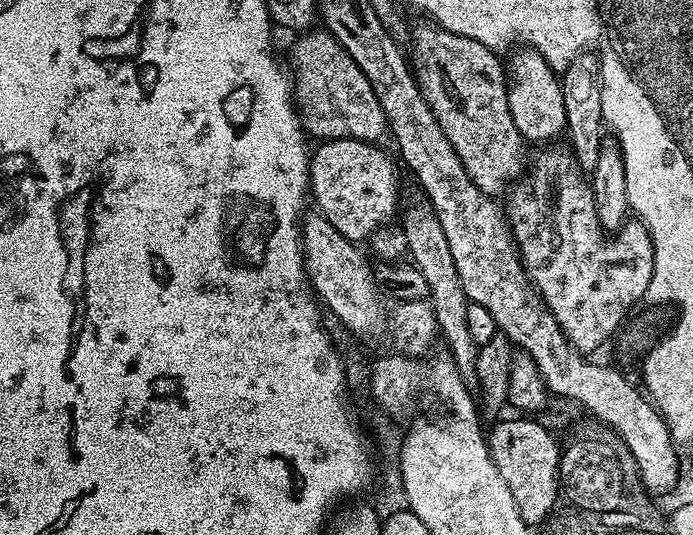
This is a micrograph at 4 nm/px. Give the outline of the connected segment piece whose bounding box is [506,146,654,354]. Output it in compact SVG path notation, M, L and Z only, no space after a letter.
M560 146L537 151L540 153L530 164L527 175L511 185L506 203L508 227L512 230L512 239L516 241L528 279L544 299L550 314L554 314L562 334L577 352L592 354L615 334L628 311L647 297L650 278L654 274L654 246L648 227L635 218L624 223L619 232L606 235L596 217L591 183L576 163L575 155L567 147L556 147Z

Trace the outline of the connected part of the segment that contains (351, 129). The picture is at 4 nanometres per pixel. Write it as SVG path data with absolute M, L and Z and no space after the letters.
M308 30L292 48L291 71L294 73L294 99L309 137L317 136L317 141L326 140L366 140L380 142L389 131L388 119L378 102L378 94L374 94L374 86L366 82L366 74L358 70L358 62L346 54L346 50L326 30Z

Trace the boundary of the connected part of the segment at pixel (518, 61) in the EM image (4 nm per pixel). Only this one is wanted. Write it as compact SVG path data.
M520 46L506 60L506 79L510 118L514 118L514 126L518 126L521 137L540 144L536 146L559 141L556 139L563 137L566 132L566 102L560 89L561 77L548 65L546 58L542 58L542 54L531 46Z

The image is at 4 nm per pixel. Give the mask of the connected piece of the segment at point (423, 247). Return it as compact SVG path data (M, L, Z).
M427 202L416 204L413 208L408 208L404 212L404 221L402 227L406 234L406 242L408 243L408 256L411 263L422 272L423 278L426 278L426 283L429 287L428 300L432 308L436 311L440 333L443 340L448 342L450 354L454 358L460 372L465 378L475 377L476 374L476 354L478 346L474 342L474 338L470 338L470 326L466 323L466 310L470 303L466 290L462 290L462 278L458 278L458 266L454 266L454 257L450 255L450 245L446 243L446 233L442 230L442 222L438 222L436 211L432 205Z

